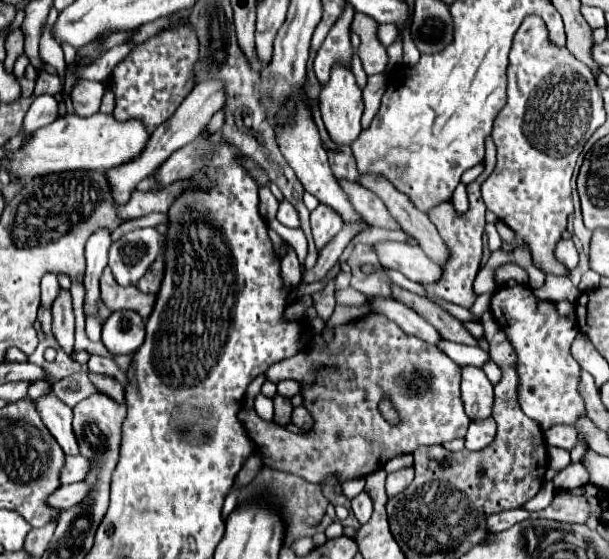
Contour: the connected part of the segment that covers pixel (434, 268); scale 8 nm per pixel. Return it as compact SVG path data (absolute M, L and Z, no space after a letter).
M378 241L374 251L382 267L396 269L416 283L432 283L440 277L440 265L432 263L420 247L398 241Z

